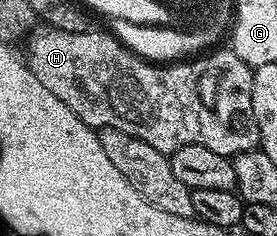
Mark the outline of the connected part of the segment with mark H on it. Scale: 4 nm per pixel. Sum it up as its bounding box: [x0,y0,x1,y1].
[25,29,259,157]

